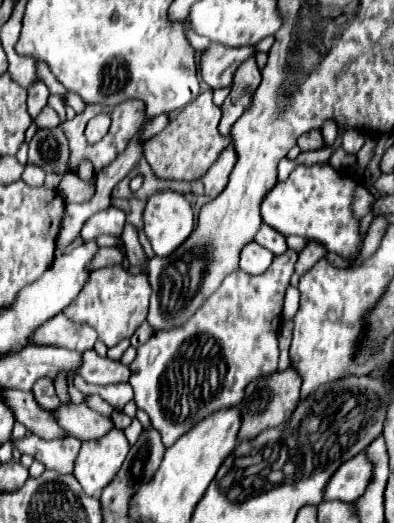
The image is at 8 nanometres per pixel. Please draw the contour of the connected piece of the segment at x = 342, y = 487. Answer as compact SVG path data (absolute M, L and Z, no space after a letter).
M358 453L352 457L352 461L346 461L334 475L332 481L328 481L324 501L344 501L354 503L360 499L366 491L366 487L372 481L372 463L368 461L366 453Z

